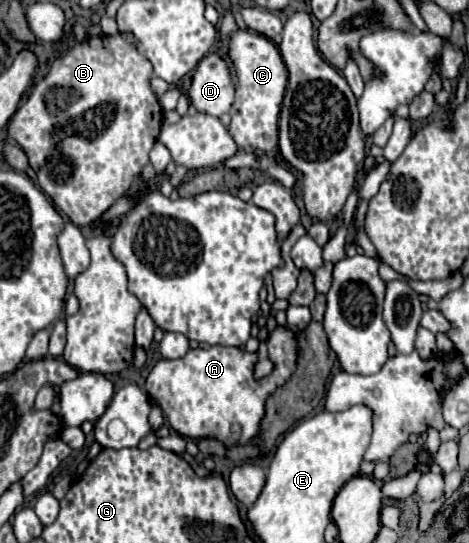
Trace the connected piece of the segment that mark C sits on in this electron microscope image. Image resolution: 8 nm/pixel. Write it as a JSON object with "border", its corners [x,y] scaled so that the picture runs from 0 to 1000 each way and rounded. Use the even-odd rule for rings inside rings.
{"border":[[[507,53],[490,64],[482,109],[499,120],[503,134],[503,179],[490,197],[486,245],[516,274],[588,278],[593,274],[593,215],[614,153],[614,127],[597,105],[593,87],[546,61]]]}

